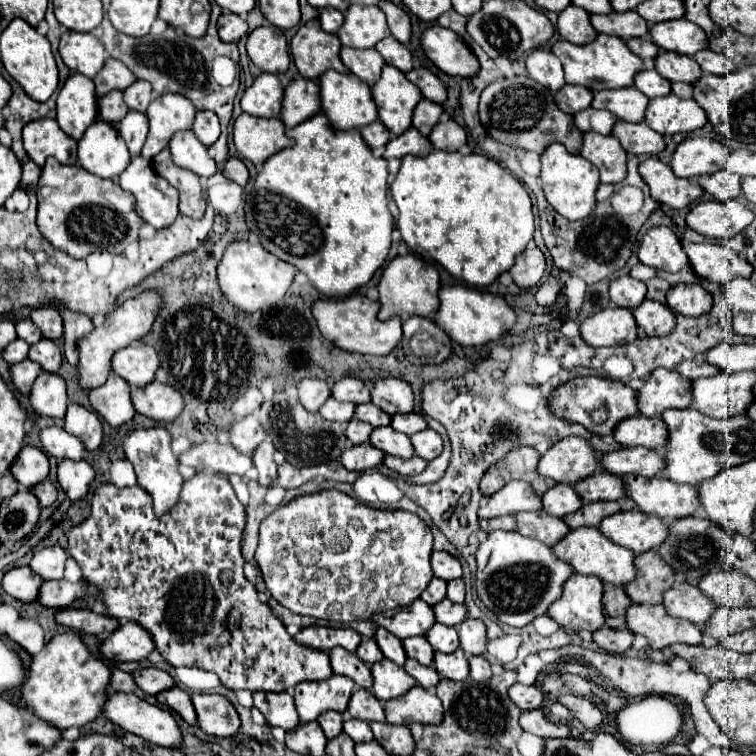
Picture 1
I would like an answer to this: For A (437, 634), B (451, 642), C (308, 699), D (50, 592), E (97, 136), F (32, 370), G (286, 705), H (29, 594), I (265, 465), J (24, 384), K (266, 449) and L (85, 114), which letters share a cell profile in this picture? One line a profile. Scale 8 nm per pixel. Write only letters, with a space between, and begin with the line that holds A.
A B
C
D
E
F J
G
H
I K
L

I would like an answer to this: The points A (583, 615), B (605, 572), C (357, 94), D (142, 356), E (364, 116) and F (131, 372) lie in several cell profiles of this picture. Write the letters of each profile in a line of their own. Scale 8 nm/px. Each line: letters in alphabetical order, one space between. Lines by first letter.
A
B
C E
D F

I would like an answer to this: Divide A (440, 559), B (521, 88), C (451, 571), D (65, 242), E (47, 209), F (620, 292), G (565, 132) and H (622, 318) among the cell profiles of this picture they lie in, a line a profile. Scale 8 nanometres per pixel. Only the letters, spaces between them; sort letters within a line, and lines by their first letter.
A C
B G
D E
F
H

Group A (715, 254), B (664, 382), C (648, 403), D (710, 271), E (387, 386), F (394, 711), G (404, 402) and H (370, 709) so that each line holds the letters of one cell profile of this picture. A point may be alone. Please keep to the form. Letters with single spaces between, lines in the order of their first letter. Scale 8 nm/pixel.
A D
B C
E G
F
H

